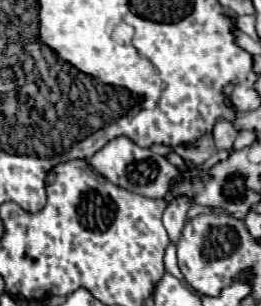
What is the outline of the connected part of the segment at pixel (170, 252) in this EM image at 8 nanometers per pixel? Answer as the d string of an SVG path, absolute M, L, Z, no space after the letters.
M170 243L165 251L164 255L164 267L165 270L174 275L177 279L179 279L183 284L187 287L191 288L186 281L184 281L184 276L182 275L177 261L176 256L176 245L174 243Z

